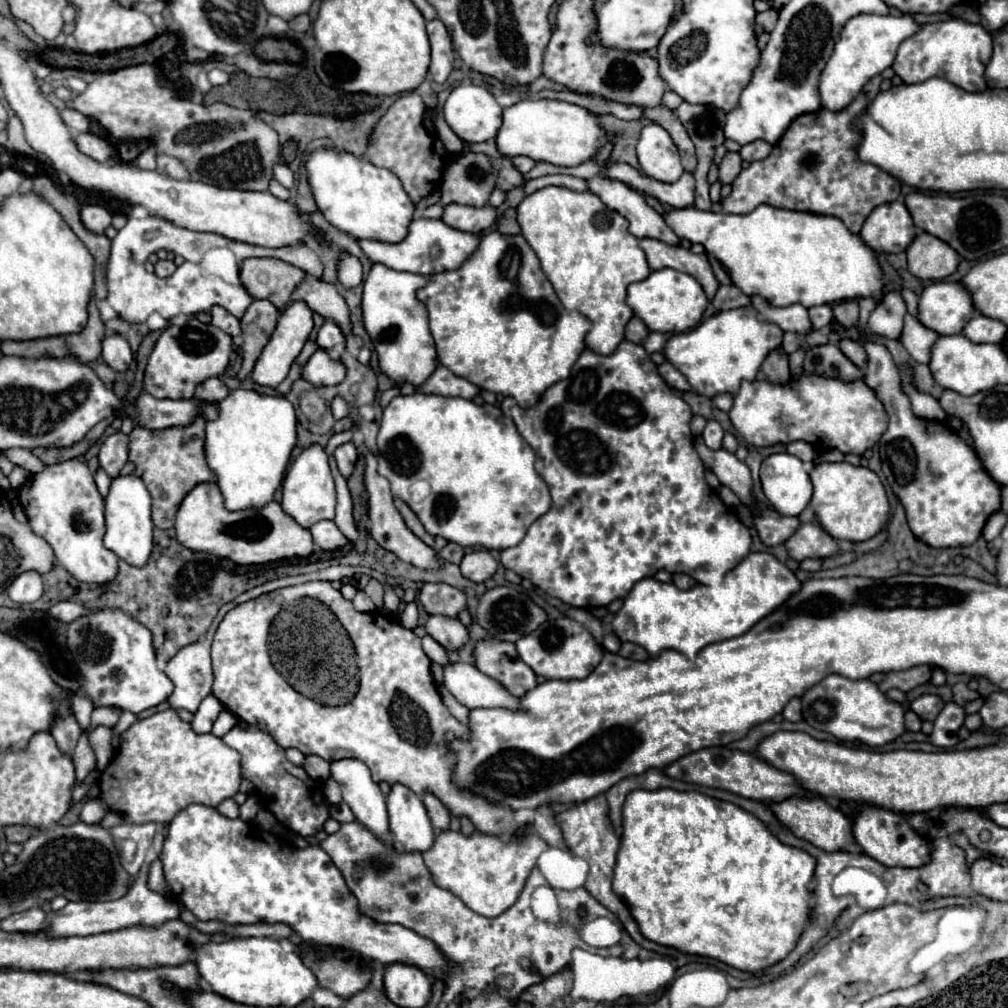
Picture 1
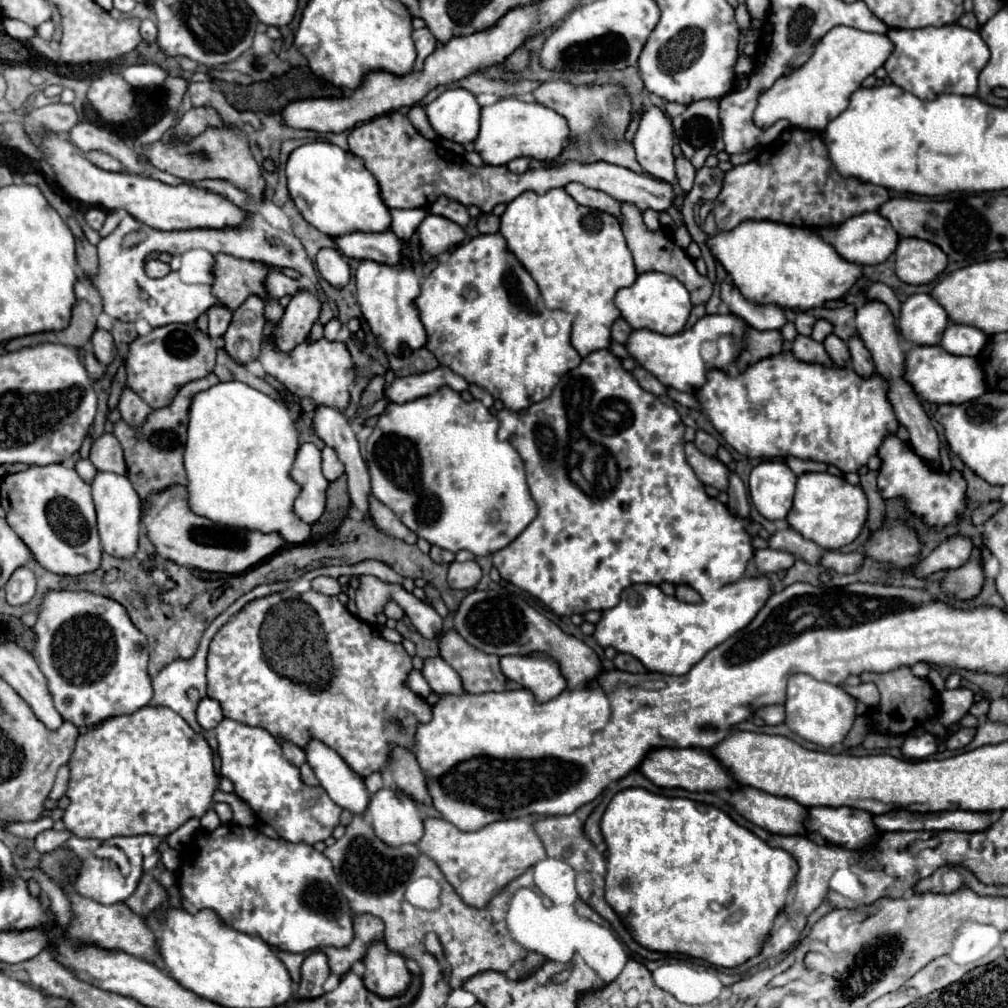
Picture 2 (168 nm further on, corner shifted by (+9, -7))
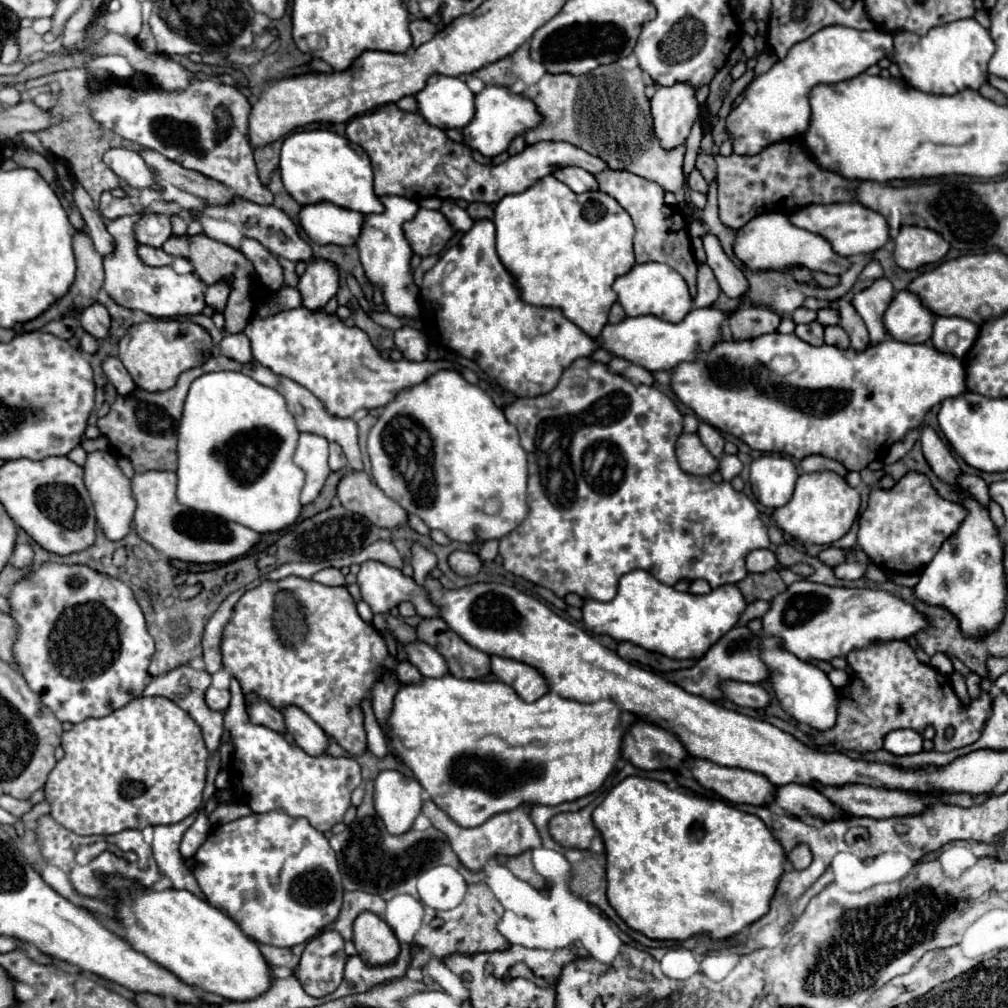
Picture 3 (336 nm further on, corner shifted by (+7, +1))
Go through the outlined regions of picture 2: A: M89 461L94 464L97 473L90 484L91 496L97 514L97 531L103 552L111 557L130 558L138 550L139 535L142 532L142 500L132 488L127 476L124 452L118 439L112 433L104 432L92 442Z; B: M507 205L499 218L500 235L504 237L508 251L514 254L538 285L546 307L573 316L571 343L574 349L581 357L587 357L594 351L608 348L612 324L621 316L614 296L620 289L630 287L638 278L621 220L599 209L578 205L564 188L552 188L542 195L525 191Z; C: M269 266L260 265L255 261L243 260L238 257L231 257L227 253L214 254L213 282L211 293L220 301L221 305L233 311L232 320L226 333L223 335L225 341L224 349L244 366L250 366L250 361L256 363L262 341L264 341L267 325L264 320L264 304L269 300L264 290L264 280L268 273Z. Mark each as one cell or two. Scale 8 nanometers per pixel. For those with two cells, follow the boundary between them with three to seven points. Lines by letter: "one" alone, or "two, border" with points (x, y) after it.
A: two, border (97, 471), (104, 470), (126, 475)
B: one
C: two, border (264, 302), (257, 294), (251, 294), (233, 312)

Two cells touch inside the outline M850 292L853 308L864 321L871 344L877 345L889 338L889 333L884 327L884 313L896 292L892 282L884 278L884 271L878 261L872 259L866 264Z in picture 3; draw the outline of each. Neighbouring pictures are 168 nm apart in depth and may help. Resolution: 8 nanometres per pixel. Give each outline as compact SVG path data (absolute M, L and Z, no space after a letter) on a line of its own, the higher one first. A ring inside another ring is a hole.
M871 260L863 271L860 272L860 277L856 281L853 289L851 289L851 294L860 293L863 289L868 289L869 285L873 285L873 282L876 282L877 279L884 278L884 271L882 266L878 261Z
M881 278L873 282L873 285L869 285L868 289L863 289L850 298L853 308L868 329L869 339L873 345L890 337L883 320L884 313L888 310L895 294L892 282Z

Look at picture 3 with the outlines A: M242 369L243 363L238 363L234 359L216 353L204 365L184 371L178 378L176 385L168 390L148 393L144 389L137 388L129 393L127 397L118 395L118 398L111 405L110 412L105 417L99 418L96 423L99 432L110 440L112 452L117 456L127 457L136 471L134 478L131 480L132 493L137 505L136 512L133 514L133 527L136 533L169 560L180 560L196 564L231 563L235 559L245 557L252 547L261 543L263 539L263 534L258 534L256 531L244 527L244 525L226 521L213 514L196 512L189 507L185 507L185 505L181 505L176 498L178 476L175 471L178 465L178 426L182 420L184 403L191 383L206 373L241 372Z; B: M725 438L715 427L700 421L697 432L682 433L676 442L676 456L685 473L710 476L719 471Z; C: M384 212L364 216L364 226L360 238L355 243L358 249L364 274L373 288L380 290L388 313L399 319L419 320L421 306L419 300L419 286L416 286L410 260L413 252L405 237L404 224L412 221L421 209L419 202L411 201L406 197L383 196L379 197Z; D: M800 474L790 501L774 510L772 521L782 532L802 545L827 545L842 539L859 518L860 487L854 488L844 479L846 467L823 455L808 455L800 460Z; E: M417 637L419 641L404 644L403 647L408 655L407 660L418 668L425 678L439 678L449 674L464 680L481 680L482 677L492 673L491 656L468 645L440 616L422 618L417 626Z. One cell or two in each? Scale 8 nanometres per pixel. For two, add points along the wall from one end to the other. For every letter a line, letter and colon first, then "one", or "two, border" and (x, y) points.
A: two, border (174, 472), (153, 469), (135, 473)
B: two, border (697, 432), (697, 437), (703, 446), (719, 459)
C: one
D: two, border (800, 472), (828, 469), (844, 476)
E: two, border (418, 641), (429, 644), (446, 661), (449, 673)

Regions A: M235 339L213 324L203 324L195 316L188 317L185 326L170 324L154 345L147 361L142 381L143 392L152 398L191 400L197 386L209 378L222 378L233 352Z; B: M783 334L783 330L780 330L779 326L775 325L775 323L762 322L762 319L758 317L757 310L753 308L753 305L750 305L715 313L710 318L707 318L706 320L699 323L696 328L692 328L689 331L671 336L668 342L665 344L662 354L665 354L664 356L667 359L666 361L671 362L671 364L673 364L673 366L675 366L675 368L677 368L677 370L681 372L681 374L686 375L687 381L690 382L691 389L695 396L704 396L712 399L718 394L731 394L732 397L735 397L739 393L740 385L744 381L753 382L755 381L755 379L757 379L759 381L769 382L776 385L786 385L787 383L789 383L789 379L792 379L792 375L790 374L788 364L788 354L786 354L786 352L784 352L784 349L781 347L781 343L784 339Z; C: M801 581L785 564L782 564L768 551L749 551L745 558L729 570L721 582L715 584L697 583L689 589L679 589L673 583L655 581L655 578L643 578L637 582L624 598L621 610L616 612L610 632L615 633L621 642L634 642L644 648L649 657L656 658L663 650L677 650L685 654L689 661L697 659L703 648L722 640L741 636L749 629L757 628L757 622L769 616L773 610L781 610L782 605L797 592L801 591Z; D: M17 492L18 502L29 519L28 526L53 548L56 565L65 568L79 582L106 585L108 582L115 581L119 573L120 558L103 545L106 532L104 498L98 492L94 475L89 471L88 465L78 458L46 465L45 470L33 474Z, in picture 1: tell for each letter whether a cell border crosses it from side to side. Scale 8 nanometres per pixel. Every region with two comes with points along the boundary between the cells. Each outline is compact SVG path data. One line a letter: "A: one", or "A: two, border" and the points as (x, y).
A: one
B: two, border (780, 347), (776, 348), (762, 362), (756, 373), (756, 378)
C: one
D: one

